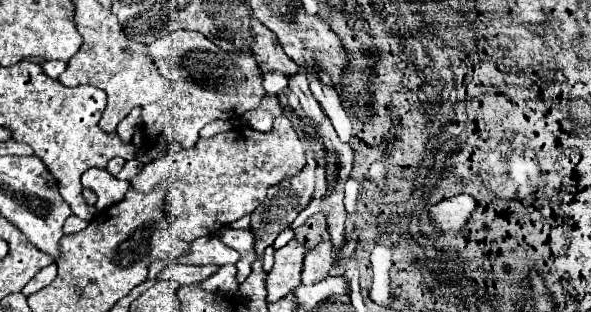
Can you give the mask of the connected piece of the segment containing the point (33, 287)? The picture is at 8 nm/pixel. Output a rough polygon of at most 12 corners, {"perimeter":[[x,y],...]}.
{"perimeter":[[56,263],[48,265],[22,289],[24,295],[40,291],[56,279]]}

